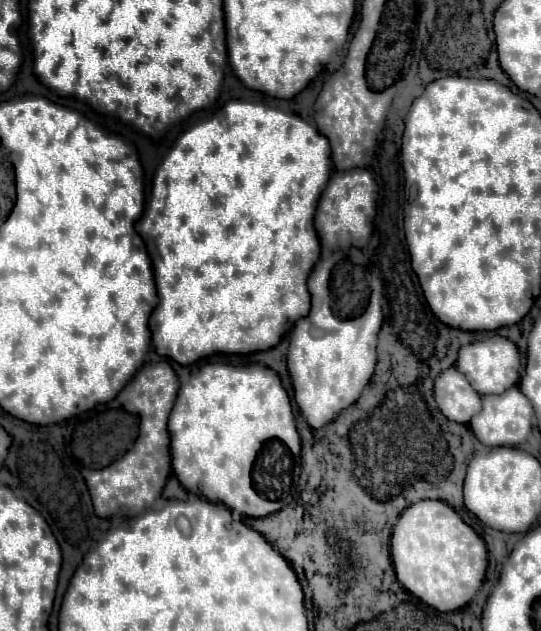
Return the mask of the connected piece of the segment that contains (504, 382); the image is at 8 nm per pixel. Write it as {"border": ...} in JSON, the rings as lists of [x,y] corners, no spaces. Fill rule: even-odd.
{"border":[[[500,335],[494,337],[486,337],[482,341],[474,341],[468,343],[460,349],[458,353],[458,361],[456,361],[456,369],[460,373],[466,375],[466,379],[470,381],[470,385],[480,393],[480,395],[488,395],[488,393],[504,393],[506,389],[510,389],[512,385],[518,383],[520,379],[520,351],[518,347]]]}

